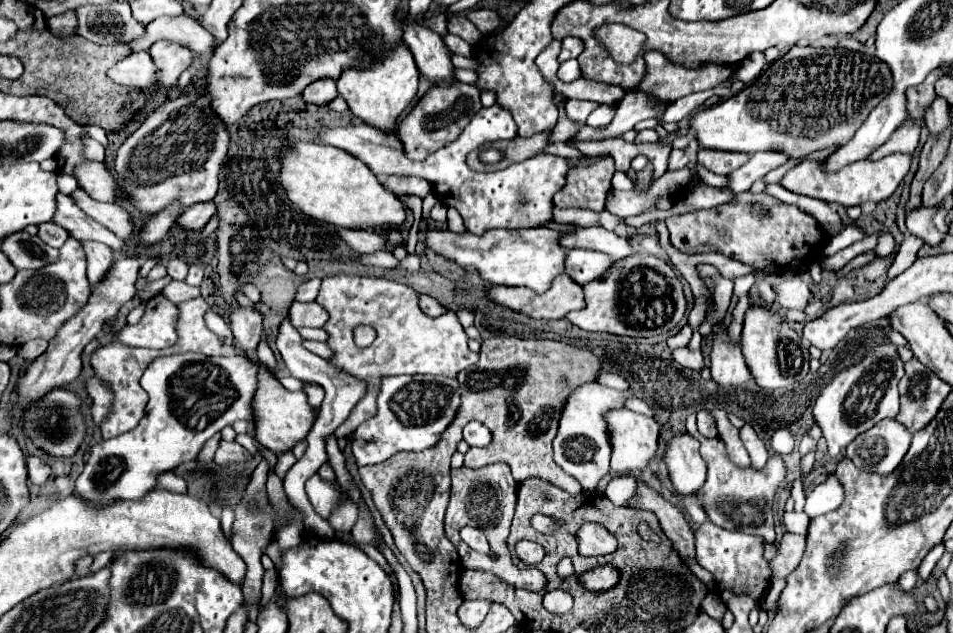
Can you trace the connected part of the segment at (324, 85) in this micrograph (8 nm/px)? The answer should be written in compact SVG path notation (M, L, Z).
M319 79L315 83L311 83L305 91L303 91L303 101L305 103L313 103L319 107L329 105L335 97L337 97L337 85L333 79Z

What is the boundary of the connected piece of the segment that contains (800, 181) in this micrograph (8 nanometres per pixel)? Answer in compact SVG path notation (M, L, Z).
M891 153L879 161L857 161L851 163L847 167L843 167L841 171L833 173L833 175L825 175L819 169L821 161L803 161L797 167L793 167L791 171L787 171L787 175L781 179L781 185L793 193L799 195L807 195L813 199L821 199L825 203L839 203L843 207L853 207L853 205L861 205L865 201L883 201L887 199L897 185L903 181L903 177L909 171L911 165L911 155L907 153Z

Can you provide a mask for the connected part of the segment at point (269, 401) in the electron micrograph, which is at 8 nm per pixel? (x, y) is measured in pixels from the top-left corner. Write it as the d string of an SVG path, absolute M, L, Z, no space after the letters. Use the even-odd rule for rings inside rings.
M259 365L259 389L255 391L255 399L251 407L255 407L253 437L257 443L271 449L273 453L283 453L291 449L297 441L305 439L315 421L315 413L307 405L307 395L303 391L297 393L287 391L281 385L281 381L275 377L275 373L265 365Z

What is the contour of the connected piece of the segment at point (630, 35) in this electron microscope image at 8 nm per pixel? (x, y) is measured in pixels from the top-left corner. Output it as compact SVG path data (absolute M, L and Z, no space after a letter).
M623 24L602 25L599 28L600 42L607 53L617 63L633 63L641 51L646 36L634 29Z

